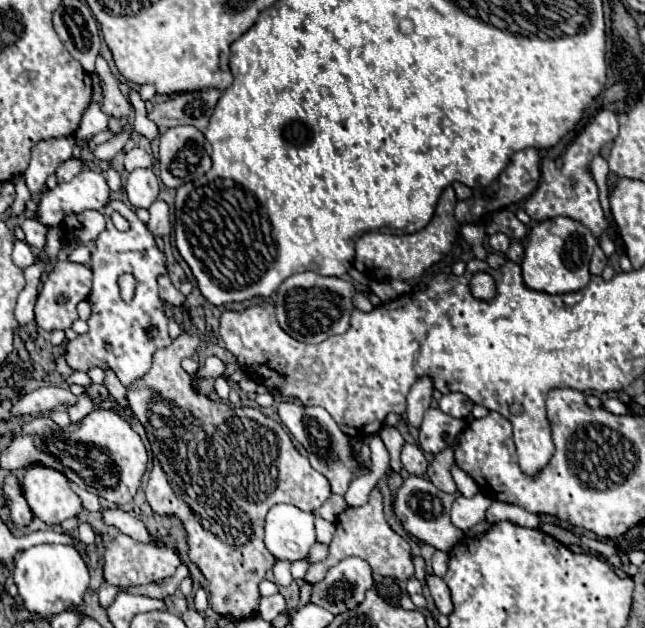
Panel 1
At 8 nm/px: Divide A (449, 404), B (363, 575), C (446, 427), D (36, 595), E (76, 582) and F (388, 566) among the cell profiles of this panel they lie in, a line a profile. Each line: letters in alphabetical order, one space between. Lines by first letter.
A
B
C
D E
F

